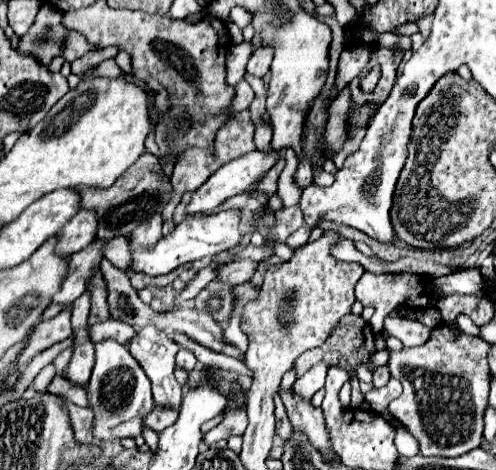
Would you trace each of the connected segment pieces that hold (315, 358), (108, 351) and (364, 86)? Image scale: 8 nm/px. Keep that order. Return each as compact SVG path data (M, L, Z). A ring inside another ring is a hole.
M348 313L340 319L340 325L320 347L304 351L304 355L296 359L296 371L298 375L306 373L312 365L320 361L344 367L346 371L352 371L356 365L370 367L372 353L374 353L374 333L370 325L360 315Z
M114 339L96 343L96 365L86 393L94 409L94 435L98 439L124 439L142 435L142 419L152 411L154 401L146 373L140 369L138 361L128 353L124 345Z
M376 65L376 67L372 67L370 73L360 81L360 89L366 91L366 93L372 93L374 87L376 87L376 83L378 83L378 79L380 79L380 67Z

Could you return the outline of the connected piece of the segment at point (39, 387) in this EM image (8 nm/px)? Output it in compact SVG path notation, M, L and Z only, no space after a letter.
M53 364L45 366L35 377L32 386L39 392L43 392L47 389L53 377L56 375Z

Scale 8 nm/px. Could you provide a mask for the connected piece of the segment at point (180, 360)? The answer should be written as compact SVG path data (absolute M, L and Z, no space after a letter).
M180 349L178 355L176 355L176 365L186 369L186 371L192 371L194 365L196 365L196 357L188 349Z

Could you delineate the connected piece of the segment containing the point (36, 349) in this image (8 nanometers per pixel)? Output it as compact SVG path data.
M64 307L54 319L48 319L48 321L42 321L36 325L32 337L30 337L30 343L28 347L20 353L18 361L16 361L16 367L22 369L26 367L34 355L38 355L40 351L48 349L50 345L58 343L58 341L64 341L66 337L72 335L72 325L70 325L70 307Z

